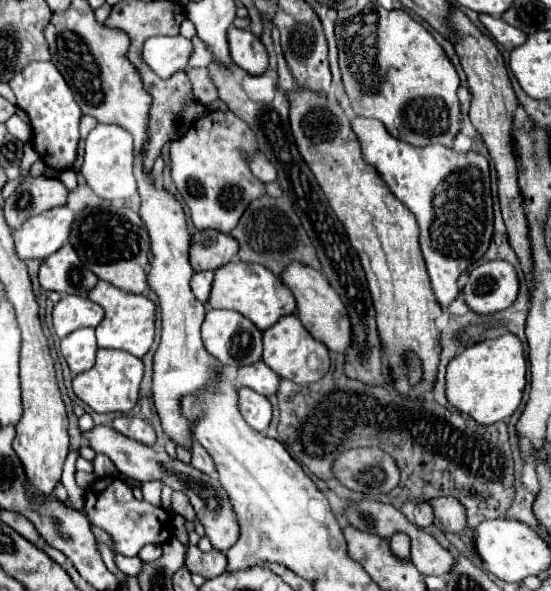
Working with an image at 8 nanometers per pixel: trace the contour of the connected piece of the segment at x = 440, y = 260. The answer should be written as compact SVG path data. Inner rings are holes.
M354 117L352 129L362 143L362 155L372 163L390 191L414 213L420 227L420 247L440 305L458 297L458 277L486 253L492 237L492 195L488 161L474 151L458 153L444 145L412 147L392 137L376 119Z

